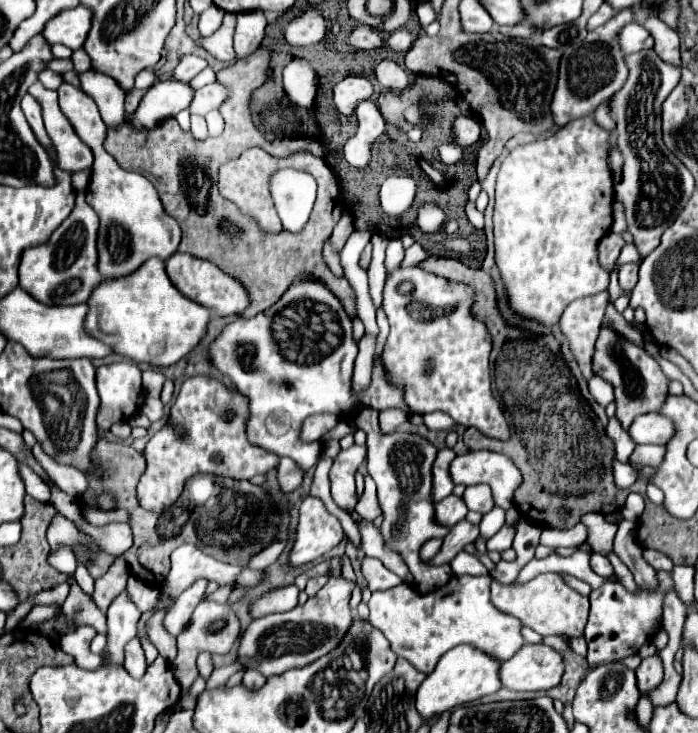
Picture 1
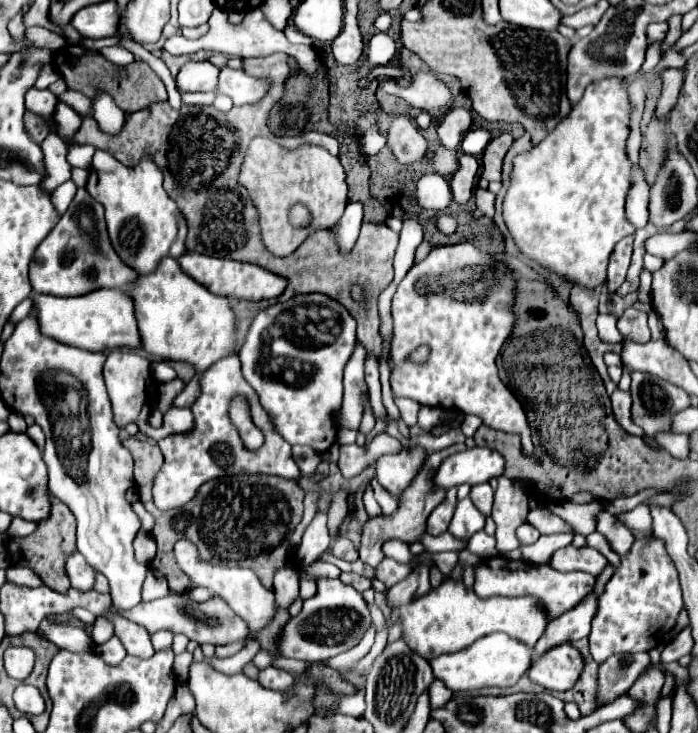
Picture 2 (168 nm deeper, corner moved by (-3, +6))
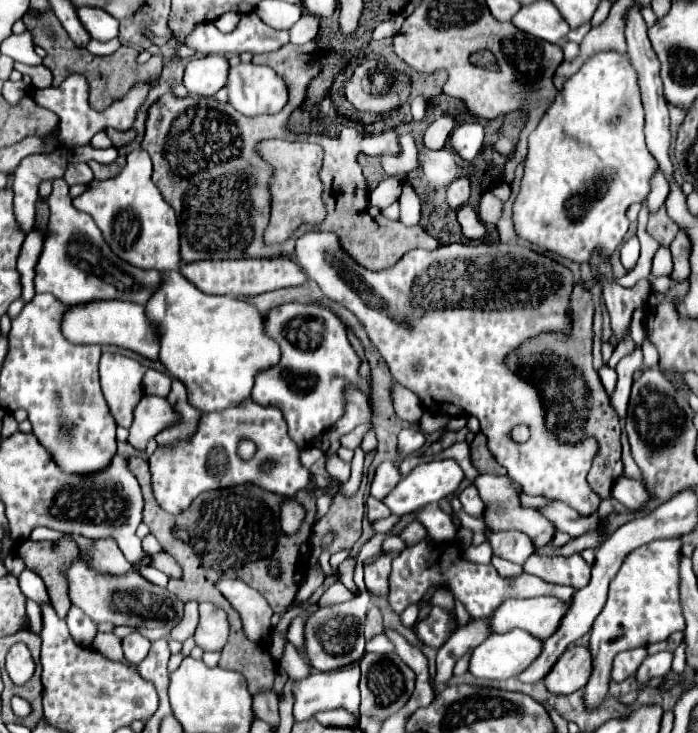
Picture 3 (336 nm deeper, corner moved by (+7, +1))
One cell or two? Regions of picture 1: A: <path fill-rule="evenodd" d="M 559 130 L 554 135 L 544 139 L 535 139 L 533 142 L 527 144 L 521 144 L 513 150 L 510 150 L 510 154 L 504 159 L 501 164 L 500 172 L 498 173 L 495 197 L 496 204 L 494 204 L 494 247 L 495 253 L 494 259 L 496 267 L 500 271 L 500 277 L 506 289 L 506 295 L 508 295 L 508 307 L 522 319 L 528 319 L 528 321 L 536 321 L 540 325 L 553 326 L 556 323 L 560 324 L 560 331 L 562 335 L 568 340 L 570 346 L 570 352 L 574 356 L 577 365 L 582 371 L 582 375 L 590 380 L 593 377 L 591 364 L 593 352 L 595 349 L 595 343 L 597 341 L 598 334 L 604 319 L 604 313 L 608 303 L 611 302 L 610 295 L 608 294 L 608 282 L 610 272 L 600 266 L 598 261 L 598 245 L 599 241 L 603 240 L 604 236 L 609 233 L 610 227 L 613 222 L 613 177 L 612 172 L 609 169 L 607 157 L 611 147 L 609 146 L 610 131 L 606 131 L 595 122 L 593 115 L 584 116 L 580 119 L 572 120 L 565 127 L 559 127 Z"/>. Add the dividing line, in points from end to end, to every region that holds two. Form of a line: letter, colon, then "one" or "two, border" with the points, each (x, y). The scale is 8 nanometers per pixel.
A: two, border (605, 290), (573, 300), (559, 316), (559, 322)

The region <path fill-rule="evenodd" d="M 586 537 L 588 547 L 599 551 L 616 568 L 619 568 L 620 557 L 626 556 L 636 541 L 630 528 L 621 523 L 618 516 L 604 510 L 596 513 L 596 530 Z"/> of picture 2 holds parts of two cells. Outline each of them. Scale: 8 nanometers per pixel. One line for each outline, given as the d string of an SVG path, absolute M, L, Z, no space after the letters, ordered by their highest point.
M604 510L596 513L596 530L605 537L611 550L620 557L626 556L636 541L630 528L621 523L618 516Z
M595 530L594 533L590 533L586 537L586 544L588 547L592 547L592 549L599 551L599 553L603 554L604 557L607 558L608 562L612 562L613 566L619 568L620 555L617 555L615 551L611 550L609 543L606 541L603 535L600 535L600 533Z

